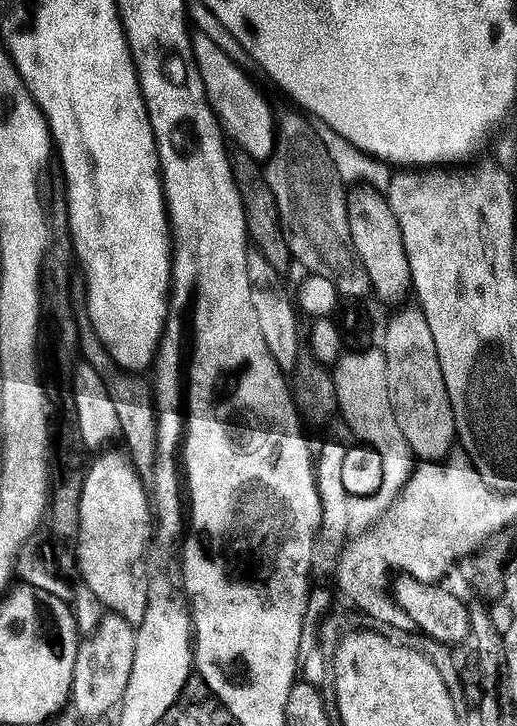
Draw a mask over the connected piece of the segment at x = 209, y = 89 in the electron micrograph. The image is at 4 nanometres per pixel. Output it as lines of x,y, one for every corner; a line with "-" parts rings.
197,31
192,37
192,53
196,65
202,74
202,82
206,90
206,98
214,110
220,127
224,129
227,139
232,140
239,151
253,156
255,160
264,162
273,155
278,139
278,116
272,113
266,97
260,88
247,76
245,69
234,62
221,47
216,46
206,34

